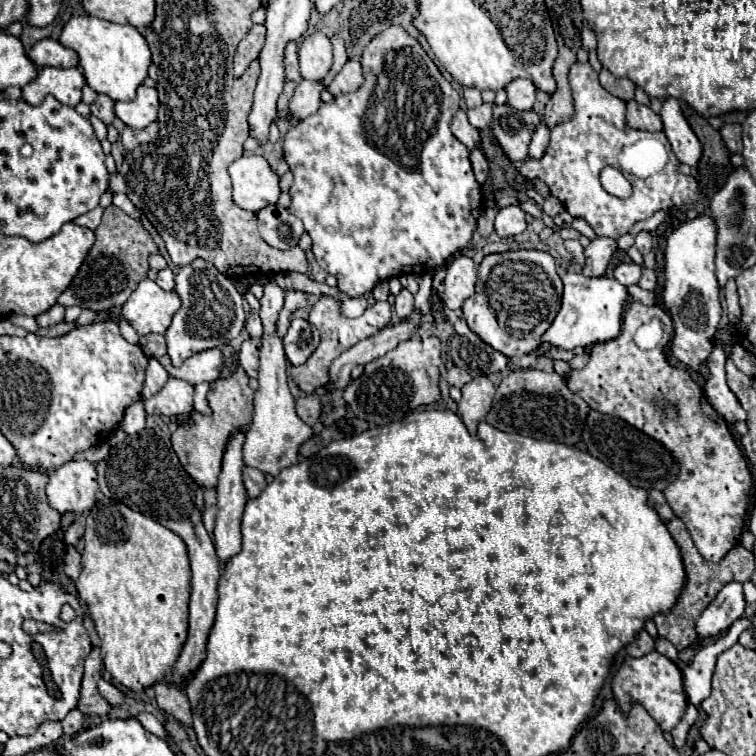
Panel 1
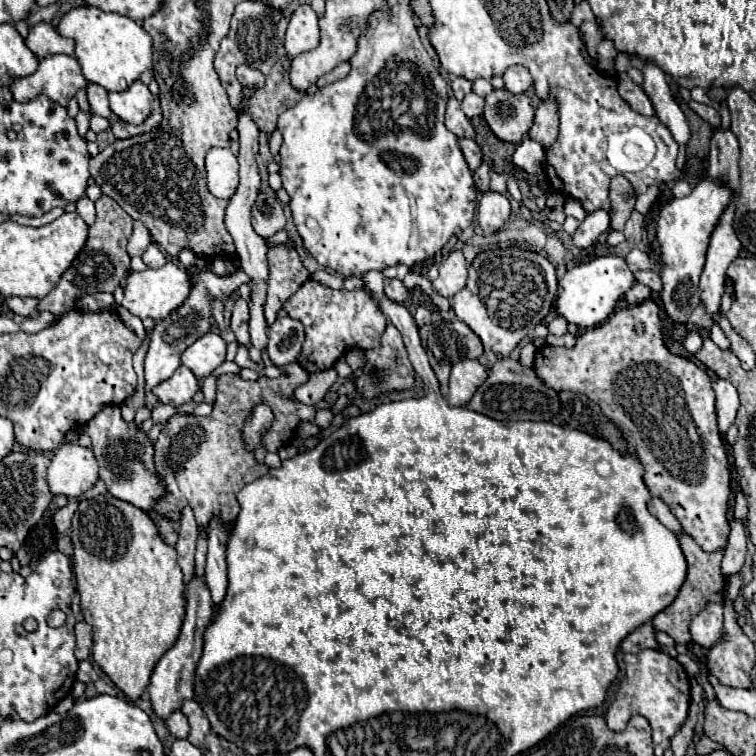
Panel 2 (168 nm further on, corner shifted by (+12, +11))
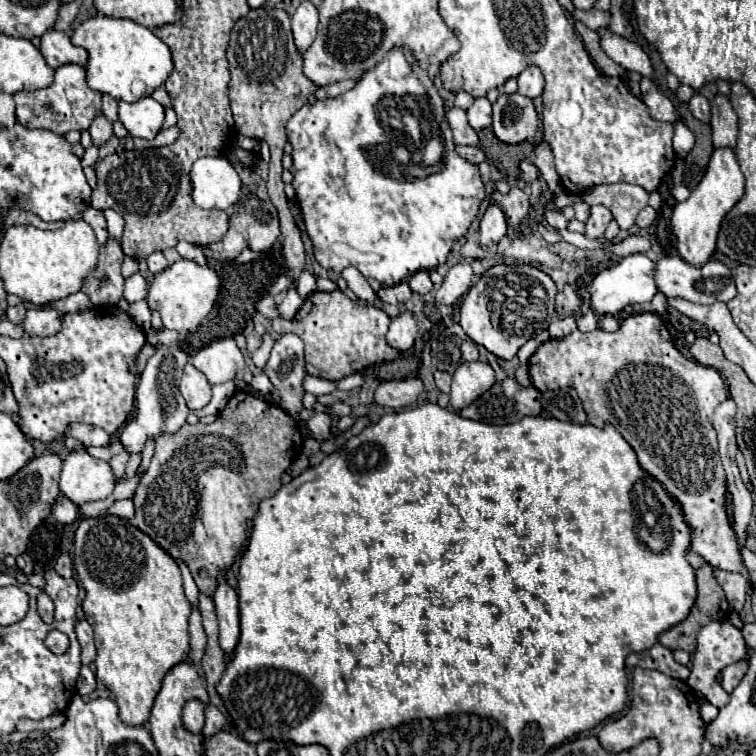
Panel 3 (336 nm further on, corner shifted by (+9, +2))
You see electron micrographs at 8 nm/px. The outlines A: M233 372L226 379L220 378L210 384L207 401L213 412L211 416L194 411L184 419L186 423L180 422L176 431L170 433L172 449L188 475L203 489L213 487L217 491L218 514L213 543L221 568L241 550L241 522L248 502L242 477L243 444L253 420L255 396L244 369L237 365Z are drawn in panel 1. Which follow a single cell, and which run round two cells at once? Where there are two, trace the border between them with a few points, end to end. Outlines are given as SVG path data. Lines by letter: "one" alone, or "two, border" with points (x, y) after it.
A: two, border (244, 434), (238, 431), (226, 444), (215, 488)

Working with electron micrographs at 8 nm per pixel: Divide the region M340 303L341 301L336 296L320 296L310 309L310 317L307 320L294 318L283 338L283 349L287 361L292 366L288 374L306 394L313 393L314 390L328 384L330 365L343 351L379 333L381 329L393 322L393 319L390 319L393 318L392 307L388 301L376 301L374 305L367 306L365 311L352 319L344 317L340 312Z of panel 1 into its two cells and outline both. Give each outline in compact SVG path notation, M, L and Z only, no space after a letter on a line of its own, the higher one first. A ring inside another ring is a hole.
M320 296L320 299L310 309L310 317L307 321L321 333L320 343L316 351L310 355L310 358L304 364L297 367L292 366L288 372L295 384L306 394L313 393L319 387L325 387L328 384L330 365L343 351L350 349L361 340L379 333L381 329L393 322L393 319L390 319L393 318L392 307L388 304L388 301L376 301L374 305L367 306L365 311L352 319L344 317L340 312L340 303L341 301L336 296Z
M293 319L286 336L283 338L283 349L290 365L297 367L304 364L321 340L321 333L304 319Z

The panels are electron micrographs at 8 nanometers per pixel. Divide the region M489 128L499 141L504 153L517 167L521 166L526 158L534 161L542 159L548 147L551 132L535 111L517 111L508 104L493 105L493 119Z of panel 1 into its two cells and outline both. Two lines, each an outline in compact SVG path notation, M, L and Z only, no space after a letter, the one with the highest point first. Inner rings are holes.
M508 104L493 105L489 128L514 166L521 166L528 156L532 134L542 122L535 111L517 111Z
M540 122L540 125L532 134L527 159L533 159L534 161L542 159L549 144L550 132L551 130L548 130L546 123Z

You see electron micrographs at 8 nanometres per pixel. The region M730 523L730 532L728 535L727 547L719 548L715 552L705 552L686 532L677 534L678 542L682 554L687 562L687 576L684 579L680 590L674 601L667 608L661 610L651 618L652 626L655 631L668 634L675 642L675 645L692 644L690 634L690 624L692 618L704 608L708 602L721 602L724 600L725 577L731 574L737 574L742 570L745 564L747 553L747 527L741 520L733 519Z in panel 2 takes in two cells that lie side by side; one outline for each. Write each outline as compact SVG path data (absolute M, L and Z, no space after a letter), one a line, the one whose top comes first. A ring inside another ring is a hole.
M733 519L730 523L727 547L721 562L721 571L724 577L737 574L745 564L747 553L747 527L741 520Z
M680 532L677 537L687 562L687 576L674 601L667 608L658 612L656 616L653 616L651 623L655 631L668 634L674 640L675 645L681 647L680 644L692 644L689 627L692 618L700 612L700 609L704 608L708 602L724 600L725 577L721 571L721 562L725 548L719 548L715 552L705 552L686 532Z

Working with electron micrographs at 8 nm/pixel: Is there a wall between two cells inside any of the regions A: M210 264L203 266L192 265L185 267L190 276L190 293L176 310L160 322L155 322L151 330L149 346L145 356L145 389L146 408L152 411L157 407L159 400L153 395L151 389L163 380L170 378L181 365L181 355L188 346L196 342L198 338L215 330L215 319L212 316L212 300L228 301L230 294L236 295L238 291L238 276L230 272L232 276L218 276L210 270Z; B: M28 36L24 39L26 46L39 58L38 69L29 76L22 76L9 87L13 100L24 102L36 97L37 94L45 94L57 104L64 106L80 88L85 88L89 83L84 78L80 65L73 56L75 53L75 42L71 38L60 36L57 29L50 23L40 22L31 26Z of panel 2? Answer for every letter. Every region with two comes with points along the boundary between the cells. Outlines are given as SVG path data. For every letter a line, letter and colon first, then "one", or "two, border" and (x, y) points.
A: one
B: two, border (72, 55), (55, 53), (39, 59)

